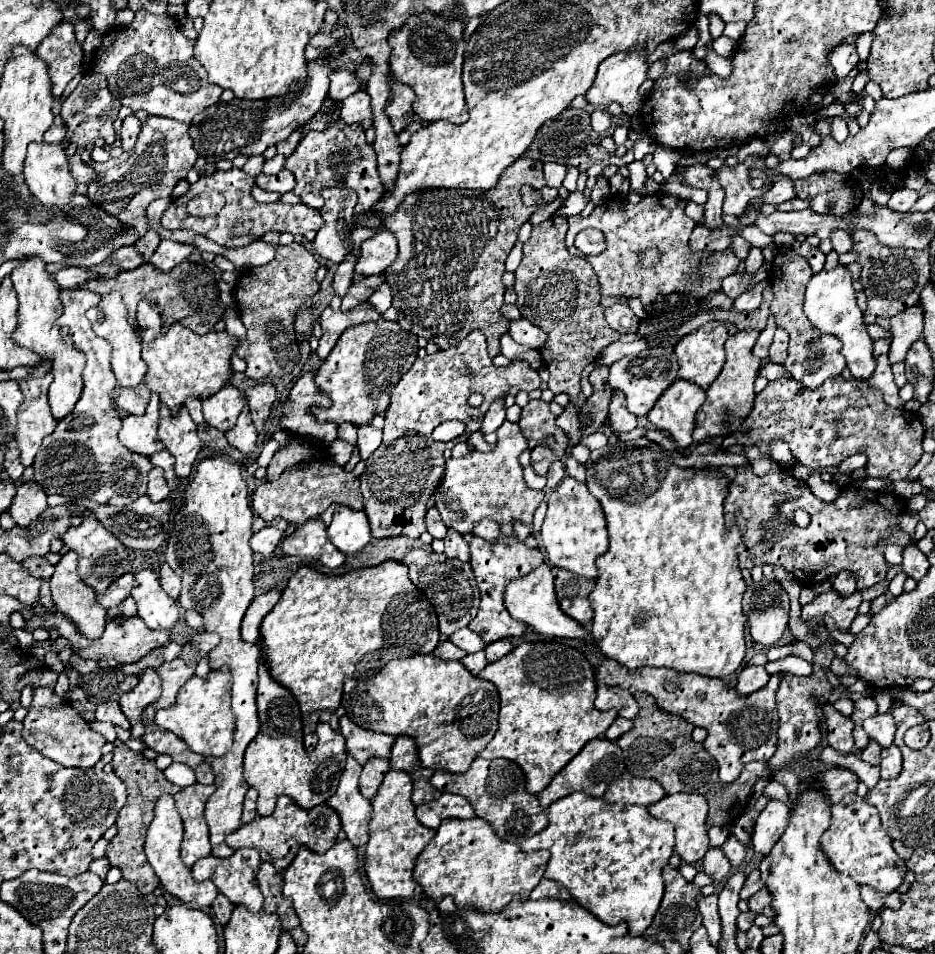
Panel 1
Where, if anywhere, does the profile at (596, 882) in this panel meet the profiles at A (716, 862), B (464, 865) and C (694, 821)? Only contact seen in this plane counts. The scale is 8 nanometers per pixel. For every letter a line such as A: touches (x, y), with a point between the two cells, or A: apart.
A: apart
B: touches (547, 863)
C: touches (668, 822)

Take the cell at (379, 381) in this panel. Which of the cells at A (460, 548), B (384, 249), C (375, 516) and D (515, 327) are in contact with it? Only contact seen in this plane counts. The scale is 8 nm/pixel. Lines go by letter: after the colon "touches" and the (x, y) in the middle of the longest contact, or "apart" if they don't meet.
A: apart
B: apart
C: touches (396, 384)
D: apart

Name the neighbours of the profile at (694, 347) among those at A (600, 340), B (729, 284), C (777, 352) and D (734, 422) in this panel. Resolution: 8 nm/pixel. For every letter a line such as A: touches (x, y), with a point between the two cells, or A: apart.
A: apart
B: apart
C: apart
D: touches (725, 358)

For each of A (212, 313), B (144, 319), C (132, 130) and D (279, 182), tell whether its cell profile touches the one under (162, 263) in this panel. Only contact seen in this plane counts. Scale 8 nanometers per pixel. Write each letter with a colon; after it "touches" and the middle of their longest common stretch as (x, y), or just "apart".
A: touches (165, 270)
B: apart
C: apart
D: apart

